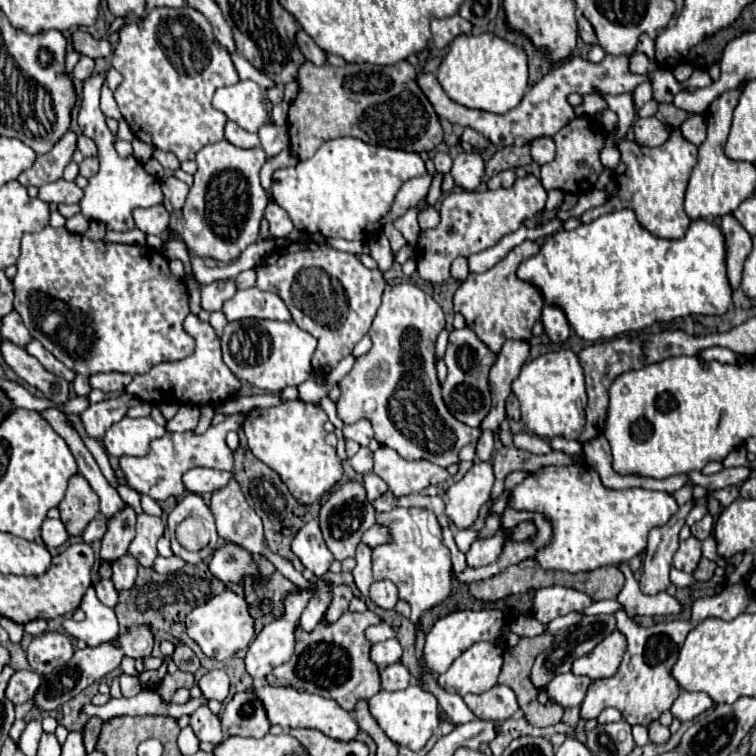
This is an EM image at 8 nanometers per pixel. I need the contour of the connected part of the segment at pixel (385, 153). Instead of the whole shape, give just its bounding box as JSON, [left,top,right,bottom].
[272,138,426,242]

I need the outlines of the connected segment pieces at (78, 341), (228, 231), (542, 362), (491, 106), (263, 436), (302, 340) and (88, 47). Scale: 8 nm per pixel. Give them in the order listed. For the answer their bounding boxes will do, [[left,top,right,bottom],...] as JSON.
[[14,226,194,378],[182,140,270,262],[512,350,586,440],[436,34,528,114],[242,400,342,506],[222,318,316,394],[72,30,112,58]]

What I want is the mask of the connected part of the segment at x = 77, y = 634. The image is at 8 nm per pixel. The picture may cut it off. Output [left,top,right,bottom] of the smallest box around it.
[64,586,120,646]

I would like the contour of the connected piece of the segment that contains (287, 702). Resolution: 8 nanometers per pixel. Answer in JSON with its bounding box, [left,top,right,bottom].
[252,684,360,742]

